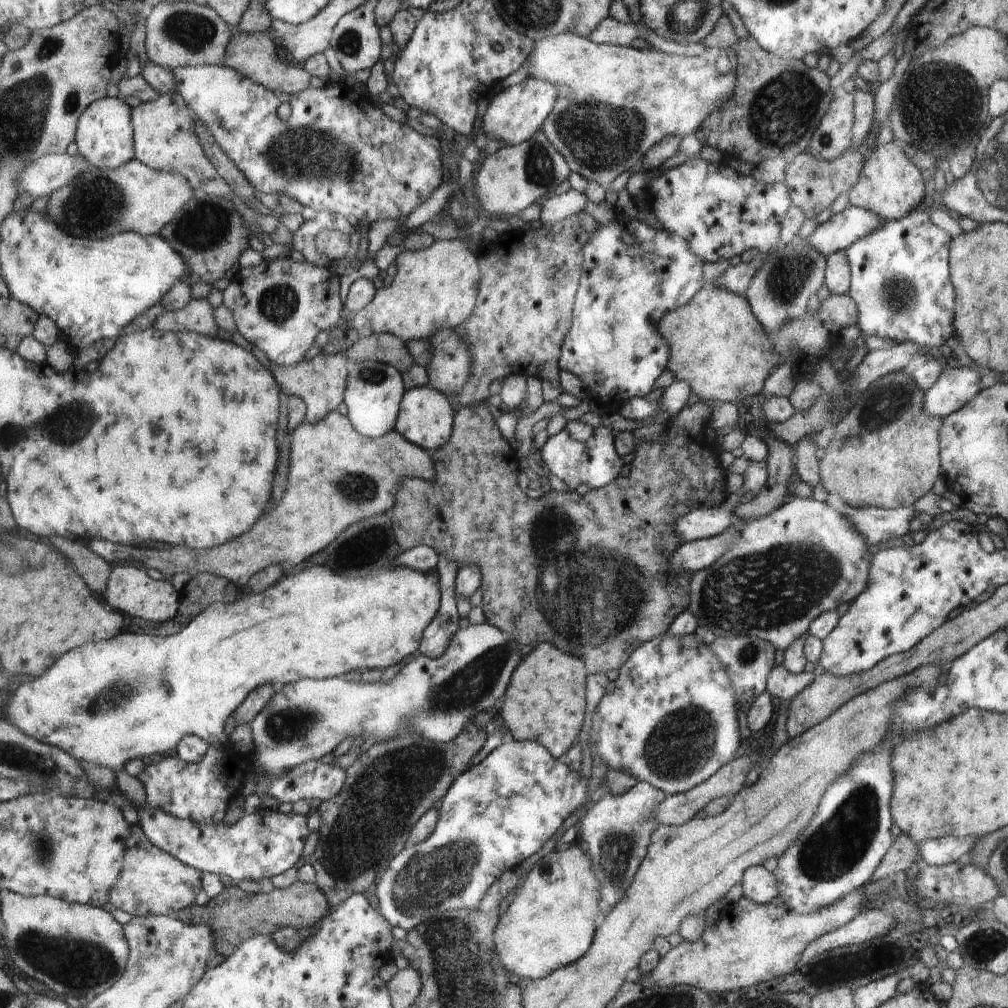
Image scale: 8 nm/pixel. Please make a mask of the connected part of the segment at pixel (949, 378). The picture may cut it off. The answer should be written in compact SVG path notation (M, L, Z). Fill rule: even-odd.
M947 365L938 380L924 391L924 412L928 416L944 419L963 409L980 393L982 372L974 368Z

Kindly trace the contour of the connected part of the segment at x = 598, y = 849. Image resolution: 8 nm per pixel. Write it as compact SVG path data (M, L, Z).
M638 781L625 794L606 792L598 802L593 803L579 822L579 843L585 846L592 863L592 874L600 882L600 912L610 914L623 900L627 890L634 884L638 866L647 857L652 832L658 828L656 808L667 798L663 791L650 783Z

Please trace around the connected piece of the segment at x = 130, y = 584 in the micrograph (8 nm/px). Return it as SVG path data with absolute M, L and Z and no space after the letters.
M120 563L114 565L109 589L105 595L108 603L125 616L141 618L150 622L166 622L178 616L181 592L175 584L166 580L156 580L145 566Z

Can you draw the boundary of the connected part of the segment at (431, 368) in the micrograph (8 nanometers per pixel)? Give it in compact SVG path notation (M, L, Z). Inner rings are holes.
M452 328L438 330L428 340L432 344L432 359L425 370L430 387L449 396L456 395L472 372L472 355L468 346Z

